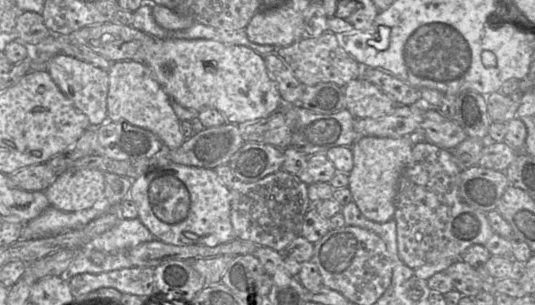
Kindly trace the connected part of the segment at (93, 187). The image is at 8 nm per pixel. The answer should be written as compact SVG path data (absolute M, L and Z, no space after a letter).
M68 169L57 175L44 191L49 206L63 212L92 207L103 194L104 172L97 169Z

